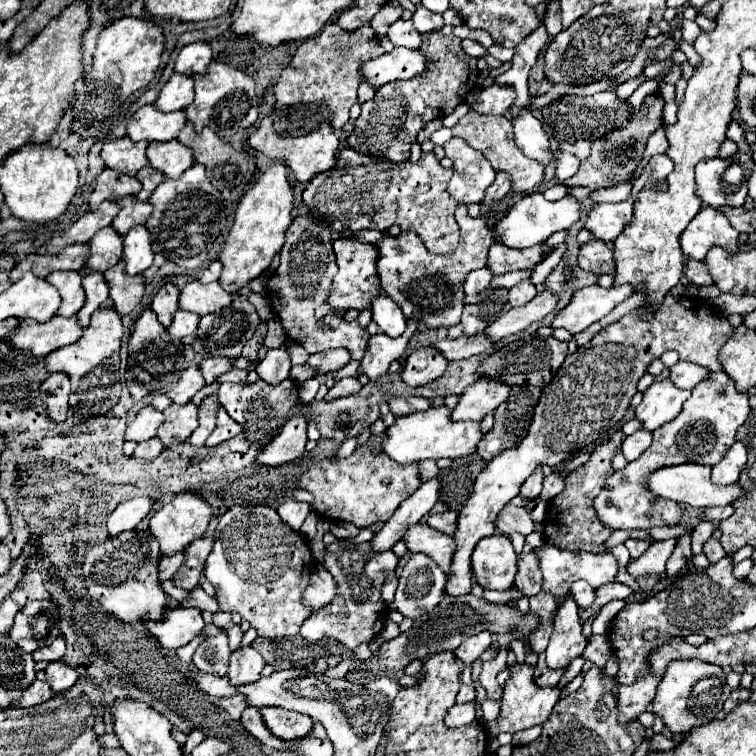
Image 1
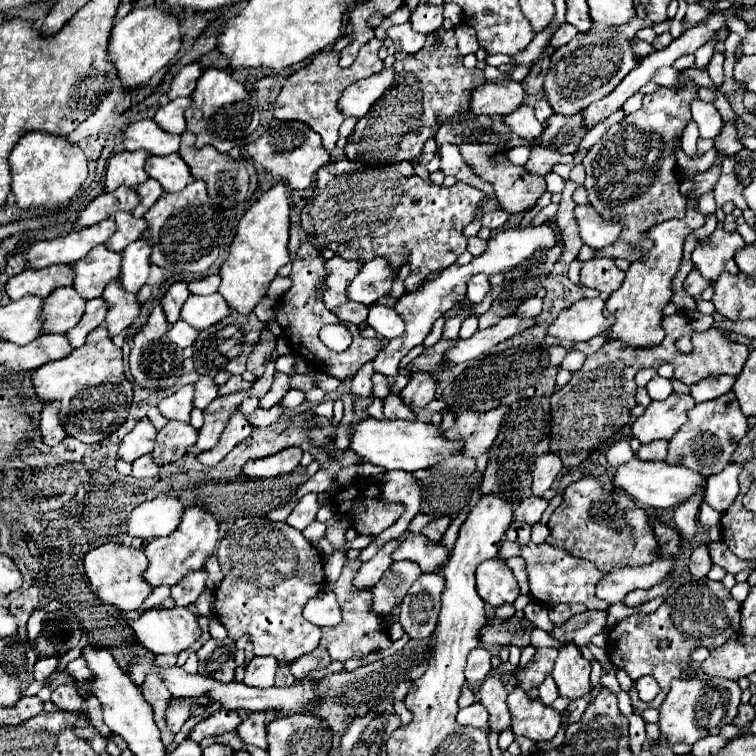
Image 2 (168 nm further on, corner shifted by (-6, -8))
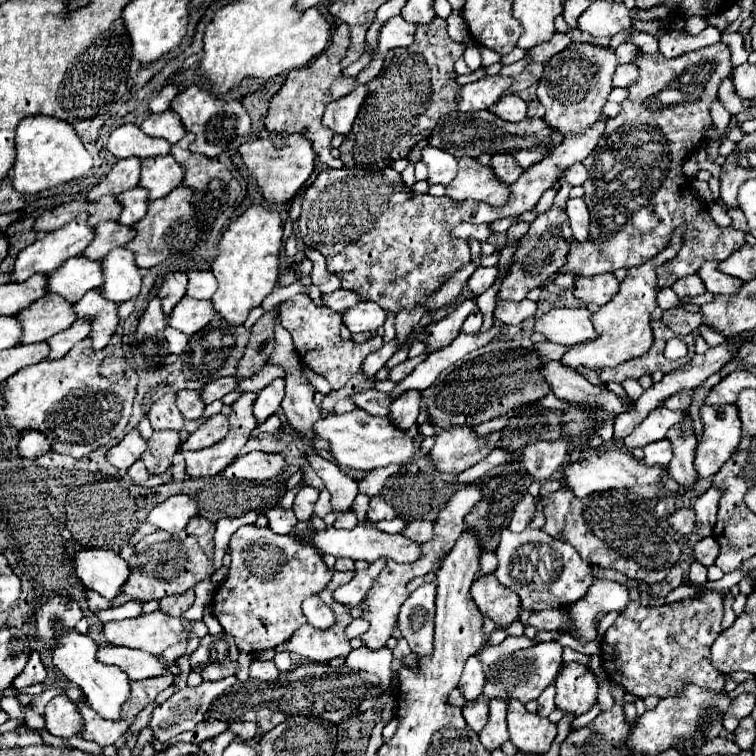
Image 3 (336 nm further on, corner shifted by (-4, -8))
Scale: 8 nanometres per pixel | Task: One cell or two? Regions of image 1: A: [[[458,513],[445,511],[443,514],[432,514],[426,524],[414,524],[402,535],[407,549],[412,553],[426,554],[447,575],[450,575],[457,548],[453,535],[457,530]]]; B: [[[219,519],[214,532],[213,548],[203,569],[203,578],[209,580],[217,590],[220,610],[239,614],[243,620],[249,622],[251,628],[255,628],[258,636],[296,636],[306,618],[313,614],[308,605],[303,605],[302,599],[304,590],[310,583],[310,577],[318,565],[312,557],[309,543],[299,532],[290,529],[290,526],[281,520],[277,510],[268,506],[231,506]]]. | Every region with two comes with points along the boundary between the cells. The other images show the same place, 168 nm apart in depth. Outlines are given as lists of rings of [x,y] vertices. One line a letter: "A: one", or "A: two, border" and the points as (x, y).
A: two, border (426, 525), (430, 525), (452, 536)
B: one

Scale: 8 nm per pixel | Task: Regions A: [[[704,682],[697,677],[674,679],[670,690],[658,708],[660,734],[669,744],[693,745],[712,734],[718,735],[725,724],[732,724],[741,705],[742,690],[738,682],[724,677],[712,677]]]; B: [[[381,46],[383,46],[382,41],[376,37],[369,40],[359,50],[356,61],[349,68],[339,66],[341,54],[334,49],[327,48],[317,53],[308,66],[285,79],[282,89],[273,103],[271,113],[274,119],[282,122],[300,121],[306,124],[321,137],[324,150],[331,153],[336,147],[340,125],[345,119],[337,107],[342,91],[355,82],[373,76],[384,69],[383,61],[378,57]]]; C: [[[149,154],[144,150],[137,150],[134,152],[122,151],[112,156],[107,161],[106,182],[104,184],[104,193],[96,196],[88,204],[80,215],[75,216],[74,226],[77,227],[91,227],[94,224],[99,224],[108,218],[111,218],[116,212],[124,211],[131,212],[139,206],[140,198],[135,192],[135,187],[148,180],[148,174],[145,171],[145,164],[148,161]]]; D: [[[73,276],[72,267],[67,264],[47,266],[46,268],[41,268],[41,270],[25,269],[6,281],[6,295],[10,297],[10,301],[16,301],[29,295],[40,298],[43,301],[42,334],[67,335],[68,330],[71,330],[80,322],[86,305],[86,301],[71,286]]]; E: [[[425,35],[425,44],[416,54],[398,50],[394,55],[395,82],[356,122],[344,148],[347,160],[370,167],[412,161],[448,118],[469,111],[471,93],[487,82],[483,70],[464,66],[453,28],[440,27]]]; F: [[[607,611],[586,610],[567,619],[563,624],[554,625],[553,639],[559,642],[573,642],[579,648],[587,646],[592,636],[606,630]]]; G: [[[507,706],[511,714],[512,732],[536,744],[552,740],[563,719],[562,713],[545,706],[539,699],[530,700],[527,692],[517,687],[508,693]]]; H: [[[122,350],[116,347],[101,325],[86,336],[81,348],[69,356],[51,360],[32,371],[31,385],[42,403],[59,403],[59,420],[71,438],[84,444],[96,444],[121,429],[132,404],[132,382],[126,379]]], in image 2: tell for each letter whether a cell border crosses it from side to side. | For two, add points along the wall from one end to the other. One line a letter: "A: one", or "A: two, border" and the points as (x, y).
A: one
B: one
C: two, border (134, 189), (126, 185), (120, 185), (113, 190), (105, 191)
D: two, border (70, 285), (63, 285), (54, 289), (43, 301)
E: one
F: one
G: one
H: one

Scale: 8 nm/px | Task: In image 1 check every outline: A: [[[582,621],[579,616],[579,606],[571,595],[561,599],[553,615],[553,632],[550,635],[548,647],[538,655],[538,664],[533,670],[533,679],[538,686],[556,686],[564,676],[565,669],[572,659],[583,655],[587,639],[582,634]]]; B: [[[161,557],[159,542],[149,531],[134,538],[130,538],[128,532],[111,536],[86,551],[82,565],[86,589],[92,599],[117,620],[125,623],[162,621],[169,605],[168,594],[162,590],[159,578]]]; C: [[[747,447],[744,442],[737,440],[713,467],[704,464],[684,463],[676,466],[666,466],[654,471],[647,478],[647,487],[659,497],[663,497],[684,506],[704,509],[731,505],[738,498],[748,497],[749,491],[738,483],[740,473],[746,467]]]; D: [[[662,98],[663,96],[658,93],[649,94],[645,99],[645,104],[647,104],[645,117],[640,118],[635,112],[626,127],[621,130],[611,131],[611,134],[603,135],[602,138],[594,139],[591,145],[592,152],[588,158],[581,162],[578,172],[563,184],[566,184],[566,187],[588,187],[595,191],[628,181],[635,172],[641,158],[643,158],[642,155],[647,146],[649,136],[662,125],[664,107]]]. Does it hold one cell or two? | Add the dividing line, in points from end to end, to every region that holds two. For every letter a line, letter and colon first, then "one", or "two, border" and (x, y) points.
A: two, border (544, 653), (544, 661), (551, 668), (564, 669)
B: one
C: two, border (712, 467), (710, 471), (710, 479), (712, 481), (719, 484), (737, 481)
D: one

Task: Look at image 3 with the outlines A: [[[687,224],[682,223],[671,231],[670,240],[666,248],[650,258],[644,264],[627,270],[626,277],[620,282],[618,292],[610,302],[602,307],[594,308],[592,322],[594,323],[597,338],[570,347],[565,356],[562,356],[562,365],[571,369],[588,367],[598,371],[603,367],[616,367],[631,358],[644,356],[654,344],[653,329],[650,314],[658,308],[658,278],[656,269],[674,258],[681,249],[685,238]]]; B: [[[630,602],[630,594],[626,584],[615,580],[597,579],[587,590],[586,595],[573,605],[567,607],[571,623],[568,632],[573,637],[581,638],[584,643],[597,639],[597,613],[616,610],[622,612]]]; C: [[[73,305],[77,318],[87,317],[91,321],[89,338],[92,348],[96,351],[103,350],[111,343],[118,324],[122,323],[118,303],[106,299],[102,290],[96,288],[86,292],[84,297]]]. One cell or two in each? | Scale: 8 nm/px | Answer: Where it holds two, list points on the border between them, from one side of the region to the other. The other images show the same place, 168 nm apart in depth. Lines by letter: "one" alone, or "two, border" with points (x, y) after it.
A: one
B: one
C: one

